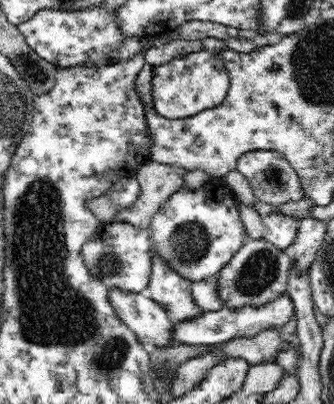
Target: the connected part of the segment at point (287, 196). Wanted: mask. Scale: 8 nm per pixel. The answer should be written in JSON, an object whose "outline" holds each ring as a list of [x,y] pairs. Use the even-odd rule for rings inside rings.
{"outline":[[[253,150],[244,153],[237,161],[236,170],[249,180],[255,199],[260,202],[279,207],[279,205],[303,201],[306,198],[301,179],[282,153],[271,150]]]}

